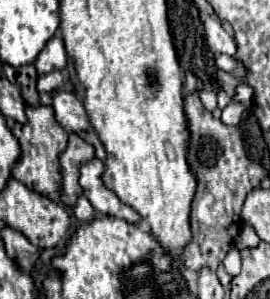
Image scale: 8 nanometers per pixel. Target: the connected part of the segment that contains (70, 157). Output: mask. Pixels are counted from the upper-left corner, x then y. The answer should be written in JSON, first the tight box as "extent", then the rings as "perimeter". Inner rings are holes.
{"extent":[60,133,94,207],"perimeter":[[[70,133],[66,149],[60,153],[60,171],[62,171],[62,203],[72,207],[76,199],[82,195],[82,187],[78,187],[78,167],[86,163],[86,159],[94,157],[94,147],[84,145],[76,133]]]}

